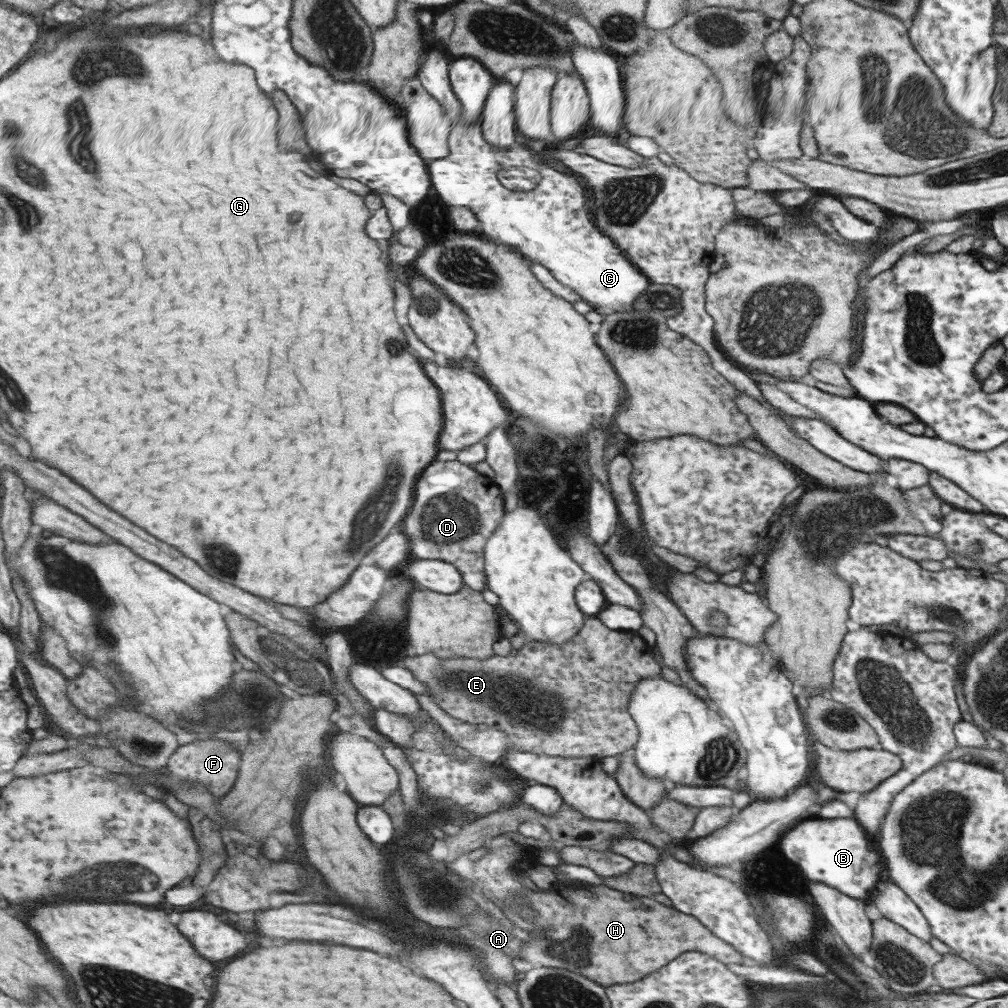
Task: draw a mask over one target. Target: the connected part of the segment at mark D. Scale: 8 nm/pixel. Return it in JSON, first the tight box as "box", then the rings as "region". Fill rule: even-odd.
{"box":[401,459,503,592],"region":[[[457,459],[452,461],[431,461],[419,476],[419,488],[415,488],[415,504],[407,511],[407,520],[403,520],[401,530],[405,535],[411,536],[409,551],[413,559],[441,560],[448,562],[461,573],[463,584],[476,591],[482,592],[485,586],[485,556],[484,549],[491,535],[498,530],[499,523],[503,520],[503,500],[497,484],[492,478],[480,475],[475,469],[470,468]]]}

